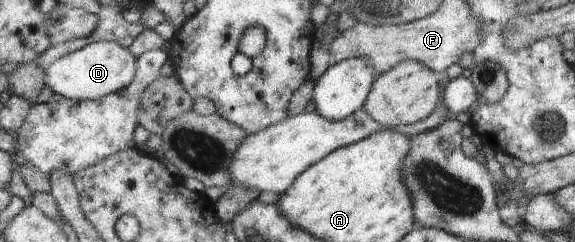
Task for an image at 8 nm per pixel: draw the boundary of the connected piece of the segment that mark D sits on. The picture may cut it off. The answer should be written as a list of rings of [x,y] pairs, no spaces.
[[[95,42],[54,61],[45,70],[45,86],[52,94],[77,101],[98,100],[128,88],[137,73],[137,59],[115,42]]]

